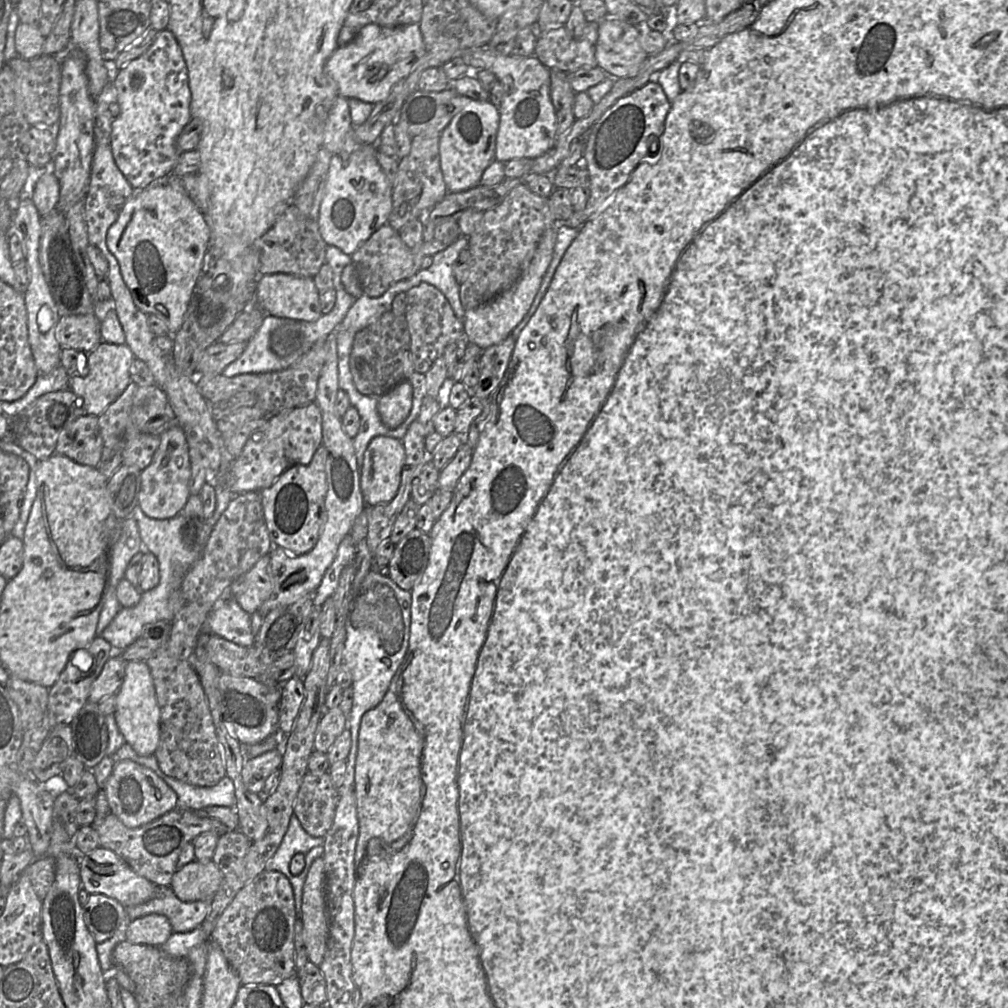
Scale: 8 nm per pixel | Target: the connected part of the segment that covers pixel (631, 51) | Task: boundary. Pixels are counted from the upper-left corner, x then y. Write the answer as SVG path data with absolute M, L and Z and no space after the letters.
M609 14L599 22L598 40L595 57L598 67L617 78L631 78L639 73L640 65L648 57L639 42L639 30L619 19L610 18Z

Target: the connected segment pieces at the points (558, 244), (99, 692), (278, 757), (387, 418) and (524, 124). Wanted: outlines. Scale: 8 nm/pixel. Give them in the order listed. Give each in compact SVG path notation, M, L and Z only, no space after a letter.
M561 226L557 229L557 237L553 250L553 255L551 262L543 276L538 292L531 304L529 311L526 313L522 321L514 328L511 333L511 337L516 341L522 330L528 324L534 313L536 312L538 306L540 305L543 297L545 296L549 285L553 279L555 271L560 264L562 257L564 256L566 250L571 245L573 240L579 234L579 229L573 229L566 226Z
M115 652L93 682L88 701L100 703L106 697L117 694L124 682L128 662L120 655L120 652Z
M277 748L247 760L242 770L246 788L254 794L259 794L268 776L280 768L282 758L283 749Z
M403 381L378 398L377 410L382 423L390 429L399 427L410 414L413 388Z
M484 45L458 50L453 58L462 59L476 70L491 71L504 87L503 100L498 109L500 122L496 135L496 161L505 164L513 159L536 159L554 146L556 111L550 97L551 71L536 56L504 56Z

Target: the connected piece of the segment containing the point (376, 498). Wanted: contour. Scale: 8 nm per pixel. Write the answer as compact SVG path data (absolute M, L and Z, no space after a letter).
M377 436L370 441L360 469L360 487L367 506L386 504L396 496L404 461L401 440Z

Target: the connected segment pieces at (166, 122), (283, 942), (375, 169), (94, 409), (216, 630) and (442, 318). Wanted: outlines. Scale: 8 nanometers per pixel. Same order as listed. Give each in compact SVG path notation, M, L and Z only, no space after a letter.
M168 29L158 31L153 44L144 54L118 69L113 84L117 92L117 108L110 108L109 146L116 166L128 183L135 191L141 190L154 180L172 174L180 154L175 146L176 138L192 119L187 66L174 35Z
M263 870L225 908L211 940L222 949L242 985L277 986L296 973L294 925L295 900L288 878L277 871Z
M363 145L347 158L333 155L318 217L321 236L328 245L352 255L374 232L388 224L392 204L393 185L378 163L376 147Z
M101 341L79 365L78 373L69 378L69 388L78 397L84 413L99 416L131 383L129 368L135 356L126 344Z
M232 596L219 598L206 619L205 631L241 647L252 647L255 643L250 615Z
M421 284L410 289L407 293L405 319L410 335L410 351L414 371L425 374L434 361L443 356L444 350L450 343L464 336L463 321L458 319L444 295L434 286Z

